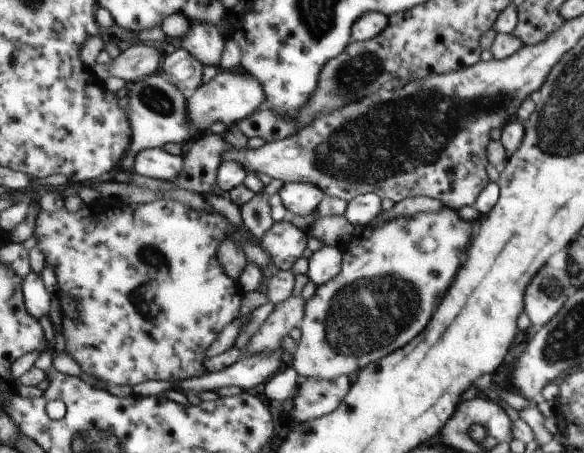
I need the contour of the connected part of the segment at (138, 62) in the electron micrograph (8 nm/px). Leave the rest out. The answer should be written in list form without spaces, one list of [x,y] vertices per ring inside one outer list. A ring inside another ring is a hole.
[[[133,43],[111,59],[111,62],[95,63],[90,67],[93,74],[97,74],[97,78],[103,82],[109,77],[117,77],[128,85],[159,72],[159,52],[147,44]]]

